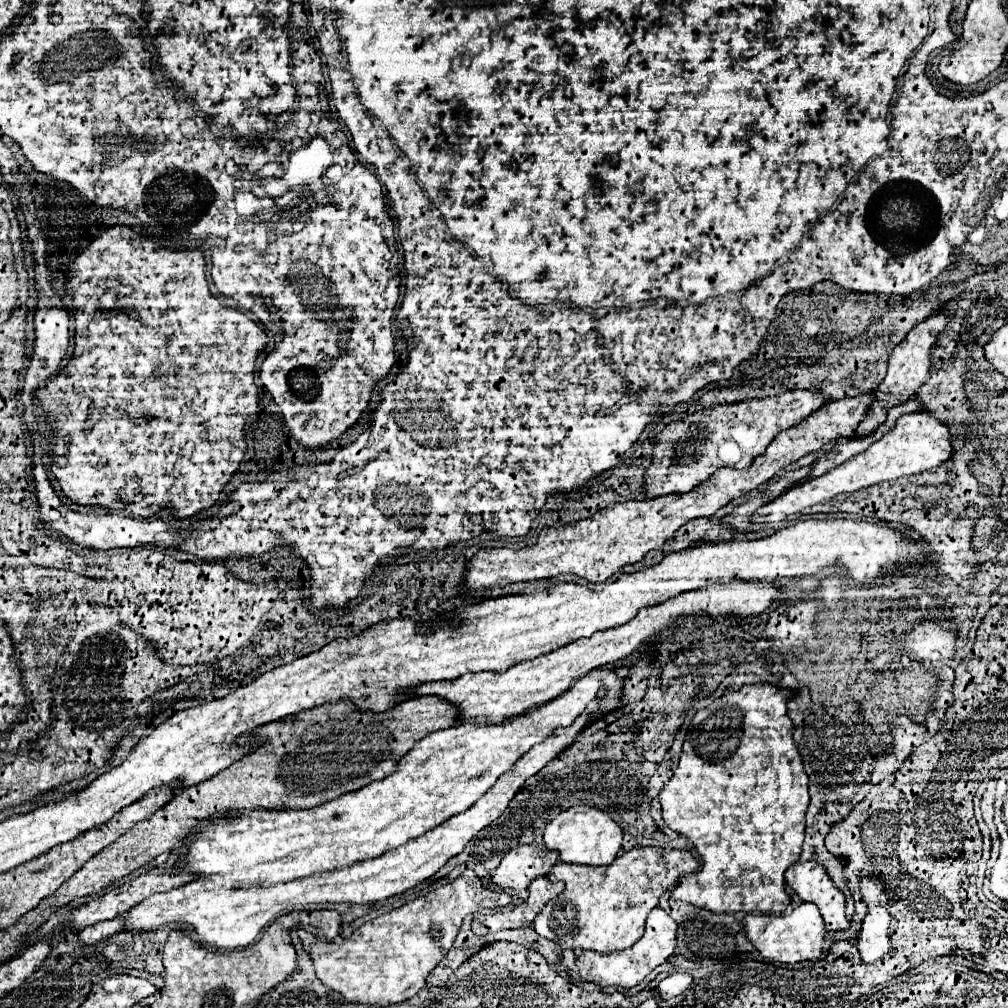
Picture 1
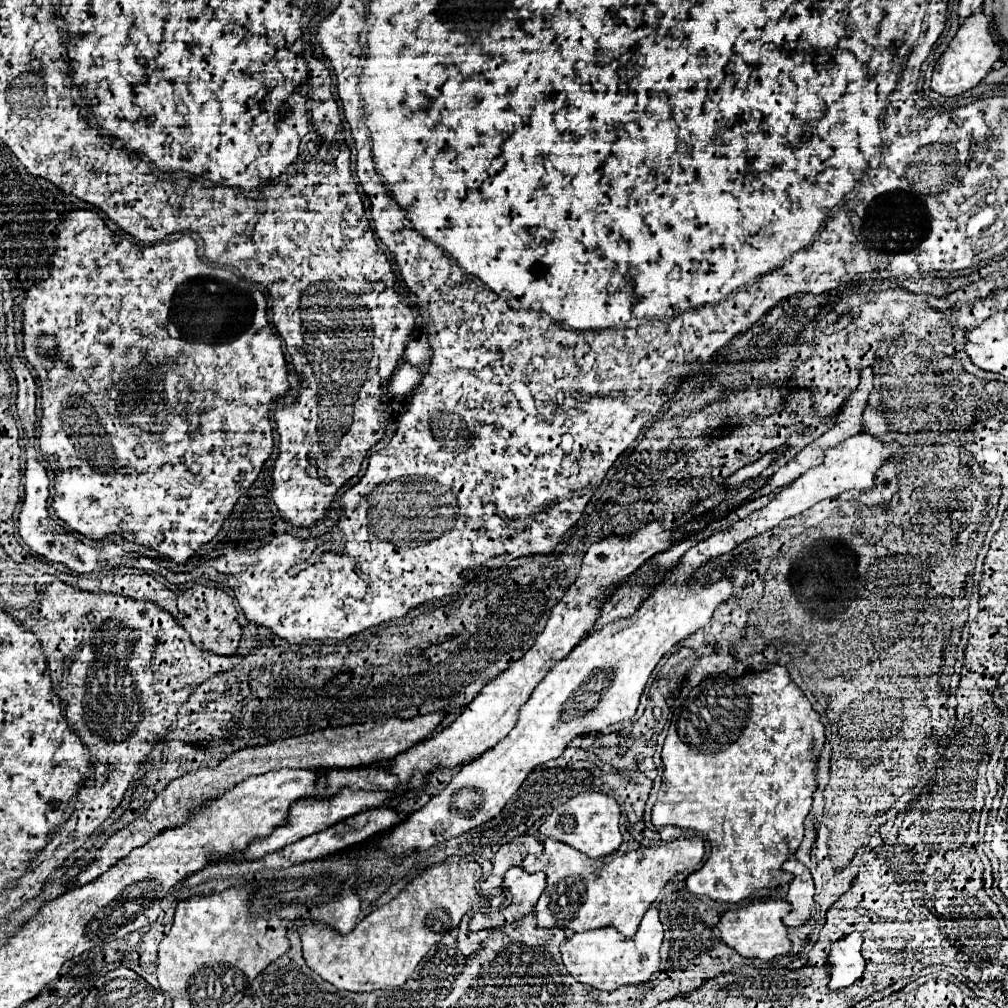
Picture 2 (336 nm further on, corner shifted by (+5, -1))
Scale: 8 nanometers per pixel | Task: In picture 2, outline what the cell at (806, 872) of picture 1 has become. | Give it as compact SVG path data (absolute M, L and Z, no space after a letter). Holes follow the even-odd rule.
M790 857L784 865L784 871L792 873L794 879L790 883L788 891L788 901L792 905L790 915L784 917L784 925L788 927L802 927L804 923L810 921L812 915L812 905L814 905L814 883L808 867L798 863L794 857Z

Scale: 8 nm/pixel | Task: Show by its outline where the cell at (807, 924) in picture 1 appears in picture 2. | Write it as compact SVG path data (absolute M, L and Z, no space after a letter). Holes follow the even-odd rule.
M758 901L740 909L730 909L720 917L718 929L722 933L722 941L732 947L742 957L760 959L764 963L772 961L778 955L786 955L792 949L792 941L788 939L788 927L782 923L784 915L790 911L790 903L782 901Z

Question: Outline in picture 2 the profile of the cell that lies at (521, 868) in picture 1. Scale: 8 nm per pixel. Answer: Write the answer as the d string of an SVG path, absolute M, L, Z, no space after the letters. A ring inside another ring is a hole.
M520 835L516 839L512 839L510 843L502 845L498 849L498 853L494 855L492 863L494 863L494 869L492 869L492 875L482 883L482 889L494 889L494 887L502 887L504 883L504 875L508 869L512 867L520 867L524 857L533 854L539 856L543 853L542 841L536 839L536 837L530 837L530 835Z

